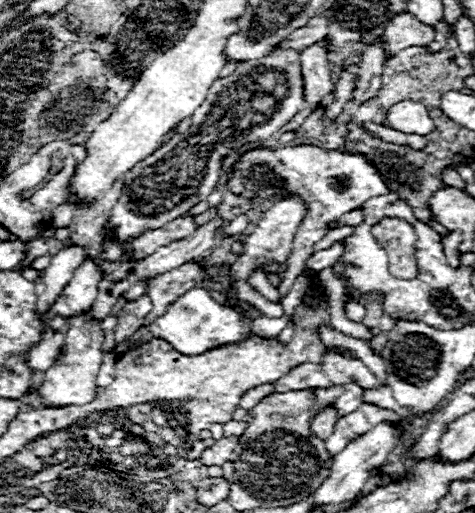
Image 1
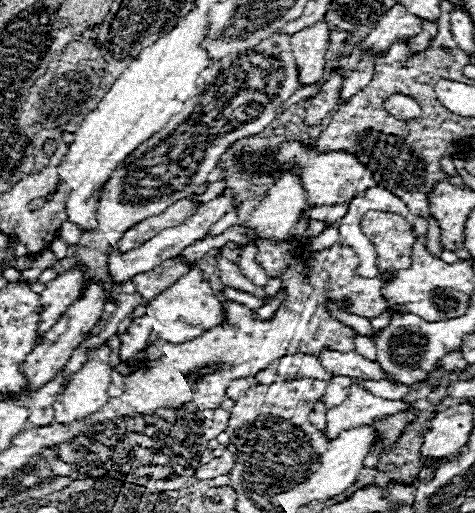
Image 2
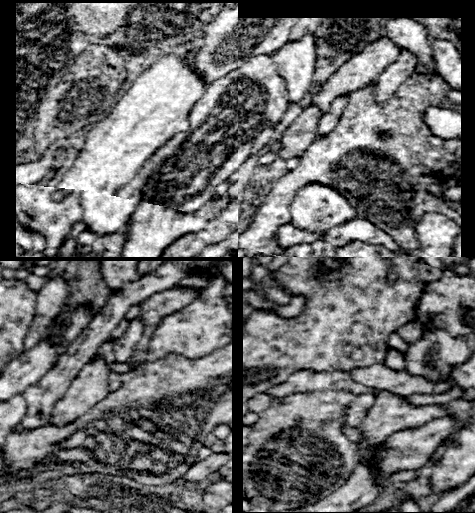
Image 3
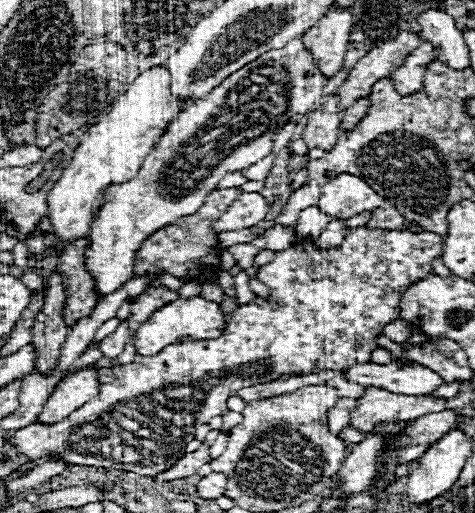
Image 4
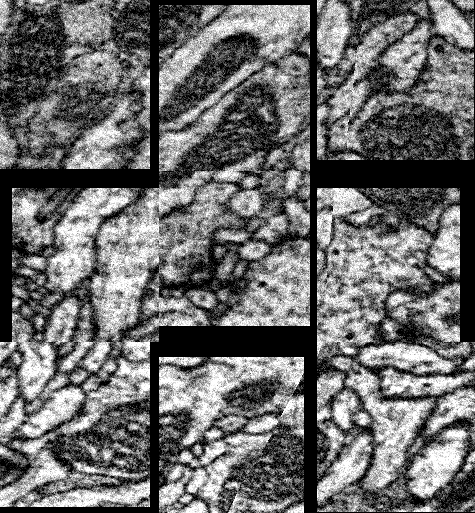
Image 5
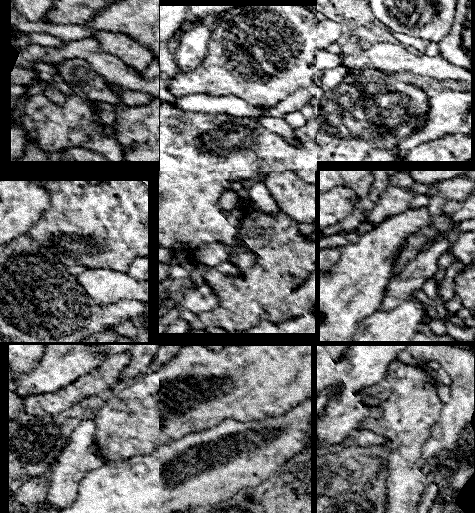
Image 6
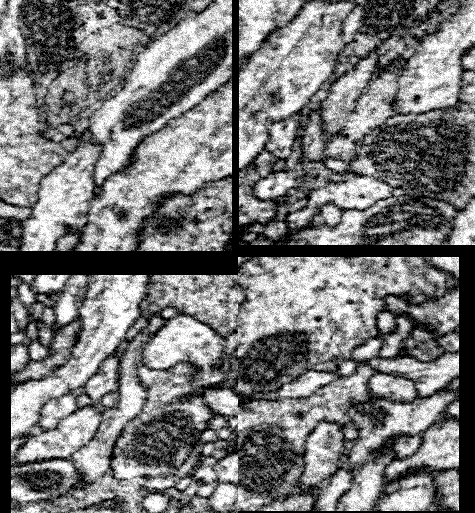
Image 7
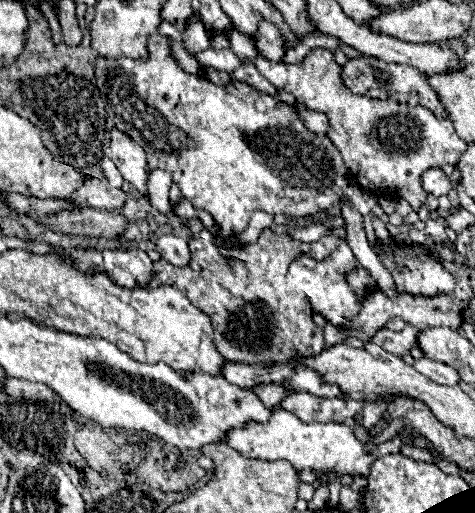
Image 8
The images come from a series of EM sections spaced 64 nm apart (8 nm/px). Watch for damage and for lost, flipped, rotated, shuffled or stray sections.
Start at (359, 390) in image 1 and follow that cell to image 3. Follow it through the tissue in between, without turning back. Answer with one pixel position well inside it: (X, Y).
(363, 403)

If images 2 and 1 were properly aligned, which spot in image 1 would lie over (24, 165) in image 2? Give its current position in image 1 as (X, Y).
(15, 154)

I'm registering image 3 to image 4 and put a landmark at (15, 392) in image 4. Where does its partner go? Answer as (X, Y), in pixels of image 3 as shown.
(22, 399)

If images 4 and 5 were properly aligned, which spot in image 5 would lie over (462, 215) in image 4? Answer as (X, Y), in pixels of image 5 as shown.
(451, 217)

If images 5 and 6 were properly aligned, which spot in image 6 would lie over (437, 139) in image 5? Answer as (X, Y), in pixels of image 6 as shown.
(20, 293)

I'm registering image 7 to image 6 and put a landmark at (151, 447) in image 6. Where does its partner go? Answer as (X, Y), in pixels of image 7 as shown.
(275, 41)

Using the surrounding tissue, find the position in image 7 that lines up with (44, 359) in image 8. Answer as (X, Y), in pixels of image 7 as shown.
(226, 24)

